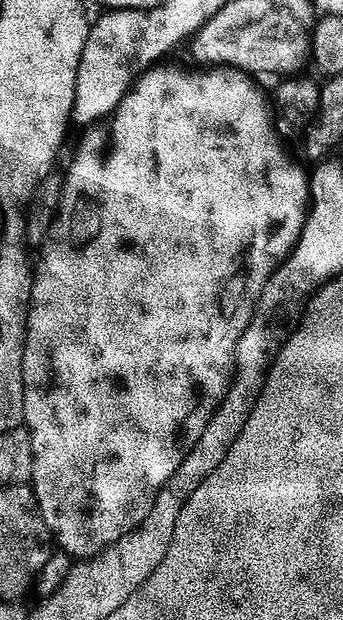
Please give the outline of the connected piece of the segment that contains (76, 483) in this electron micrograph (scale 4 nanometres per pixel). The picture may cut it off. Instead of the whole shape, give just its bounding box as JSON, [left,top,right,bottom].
[22,63,310,559]

